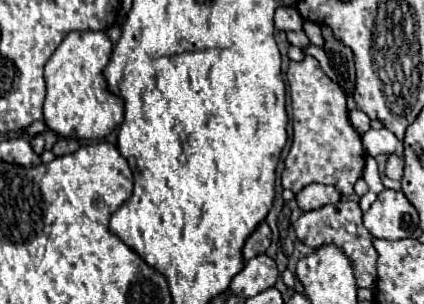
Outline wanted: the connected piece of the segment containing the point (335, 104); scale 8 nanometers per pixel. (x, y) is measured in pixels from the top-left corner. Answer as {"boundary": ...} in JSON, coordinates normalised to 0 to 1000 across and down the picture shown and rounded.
{"boundary":[[[722,184],[712,204],[684,204],[675,257],[689,322],[693,454],[670,533],[665,618],[703,638],[726,605],[783,605],[807,645],[835,638],[835,605],[854,586],[858,559],[858,487],[849,441],[821,395],[811,303],[759,237],[750,197],[736,184]]]}

